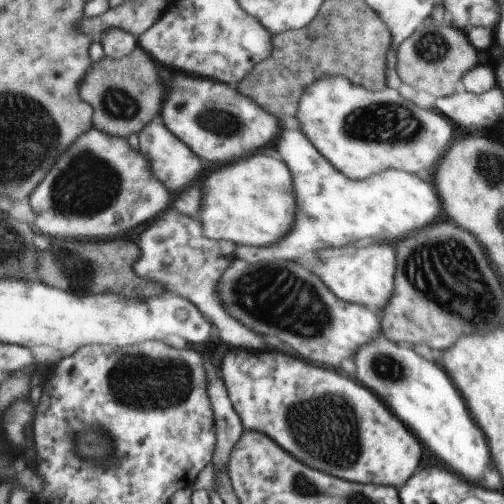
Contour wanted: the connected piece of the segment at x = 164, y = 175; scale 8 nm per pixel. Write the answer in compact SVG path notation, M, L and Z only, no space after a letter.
M161 115L155 117L139 134L139 151L144 154L144 158L151 158L155 176L167 184L171 194L181 192L185 186L189 186L190 182L195 182L203 174L203 160L187 143L169 130Z

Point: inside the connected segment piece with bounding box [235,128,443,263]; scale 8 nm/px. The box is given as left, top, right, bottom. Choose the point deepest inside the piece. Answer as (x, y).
(334, 210)

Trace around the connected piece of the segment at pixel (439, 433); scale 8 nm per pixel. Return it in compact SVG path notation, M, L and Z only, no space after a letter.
M381 335L363 345L354 362L358 381L378 394L399 418L403 418L403 422L407 422L407 426L411 426L443 466L461 478L467 478L467 482L477 482L483 476L483 470L489 466L485 438L469 418L461 396L439 366L417 356L409 346L394 343Z

